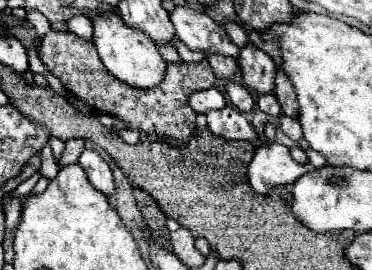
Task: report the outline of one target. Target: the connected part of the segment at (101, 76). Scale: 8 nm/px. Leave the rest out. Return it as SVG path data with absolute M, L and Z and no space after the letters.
M49 31L41 43L41 61L51 69L51 73L81 101L95 107L99 113L115 115L129 123L131 129L141 129L145 133L155 133L159 139L161 135L169 135L177 139L179 145L185 145L195 129L197 113L189 109L189 95L201 89L209 89L215 85L215 75L203 59L201 63L167 63L165 81L149 91L131 89L117 81L111 73L105 71L101 59L97 57L97 49L93 49L91 41L83 41L75 33L59 33Z

